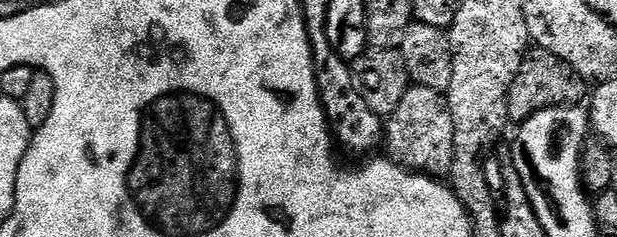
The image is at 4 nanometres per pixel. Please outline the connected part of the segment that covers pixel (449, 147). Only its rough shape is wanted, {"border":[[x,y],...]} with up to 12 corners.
{"border":[[413,84],[386,118],[386,153],[411,173],[447,178],[447,96]]}

